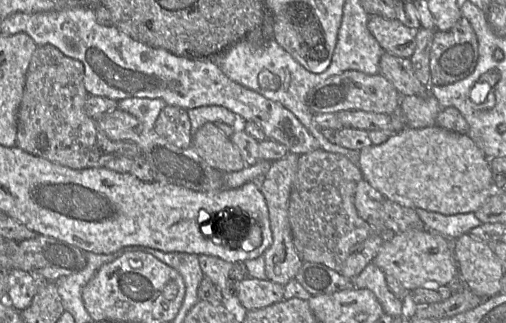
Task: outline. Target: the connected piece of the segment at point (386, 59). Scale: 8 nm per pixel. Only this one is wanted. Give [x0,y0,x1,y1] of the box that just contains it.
[379,52,429,98]

